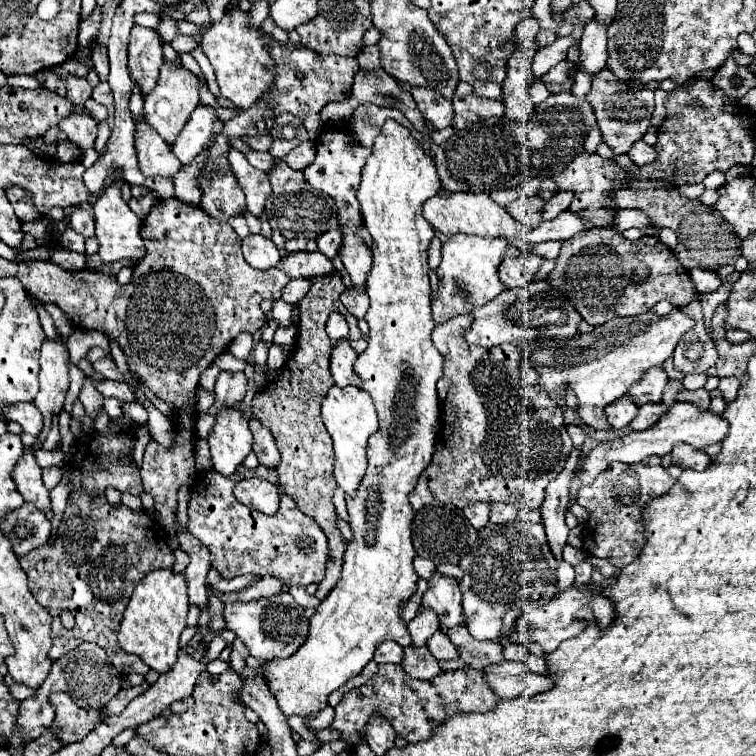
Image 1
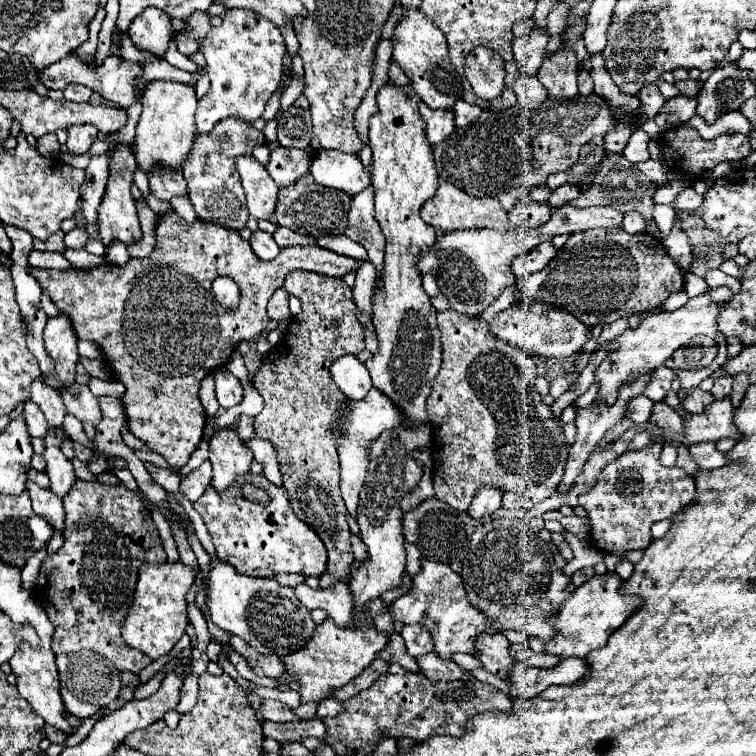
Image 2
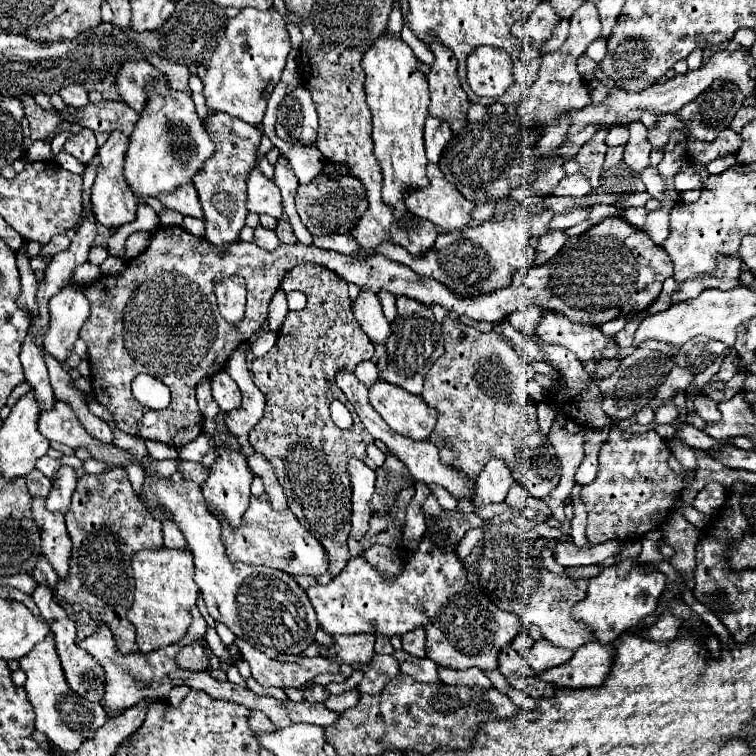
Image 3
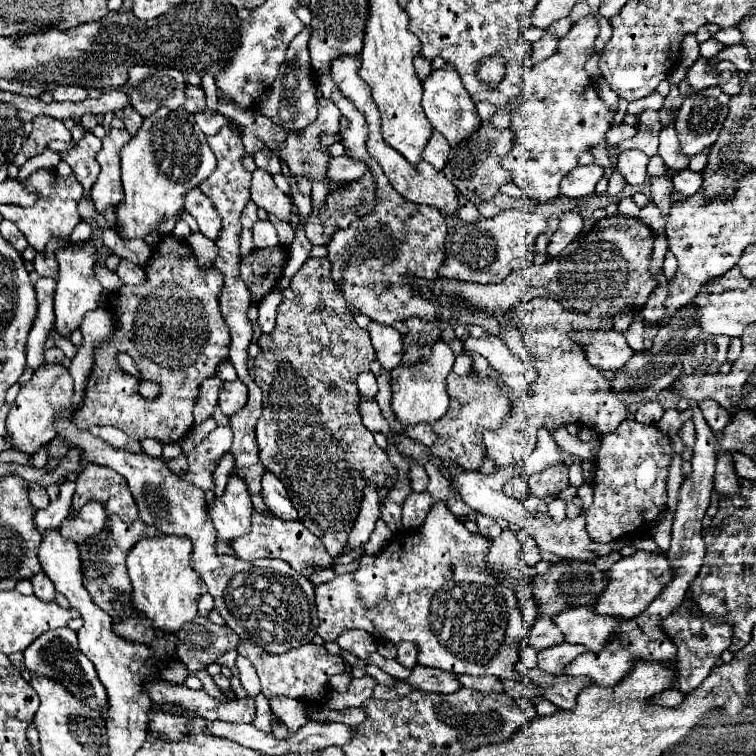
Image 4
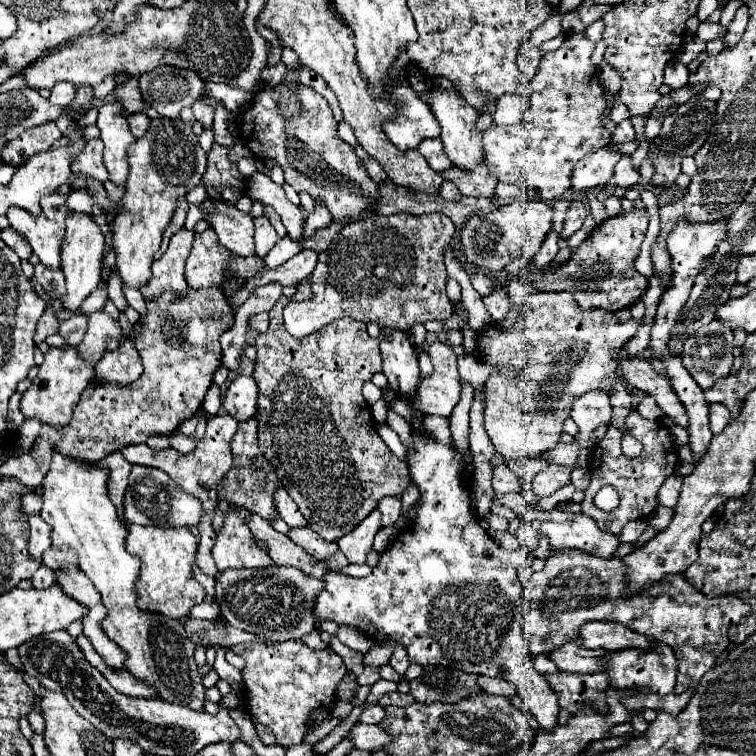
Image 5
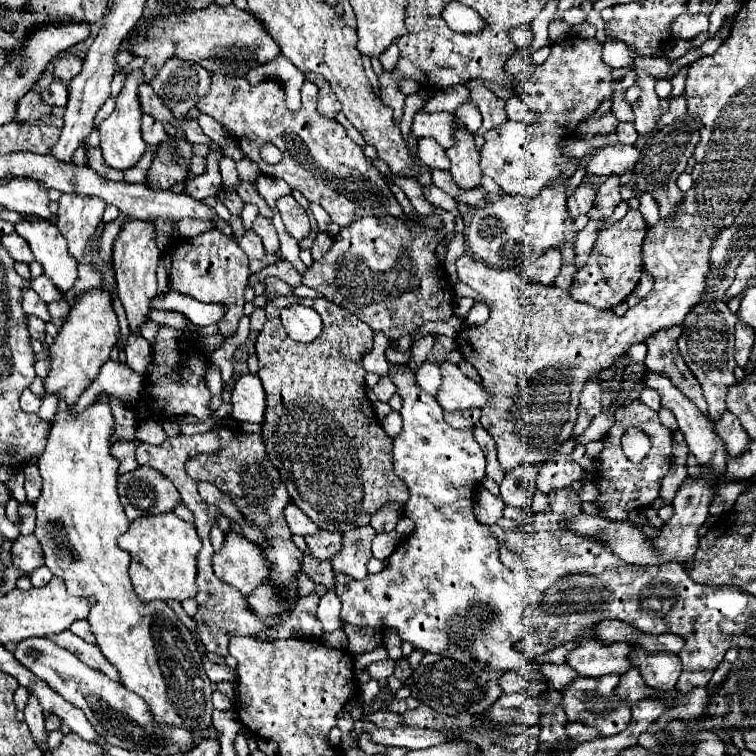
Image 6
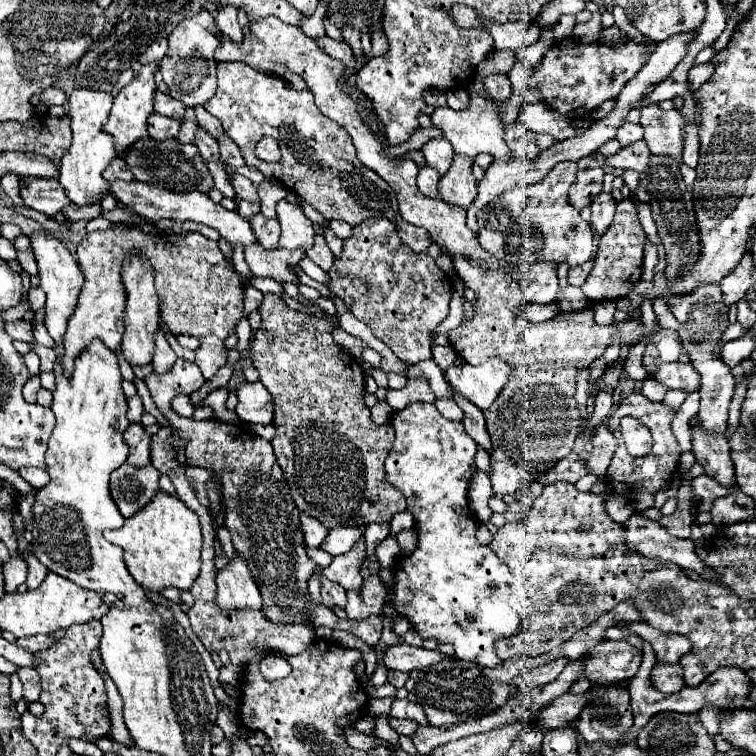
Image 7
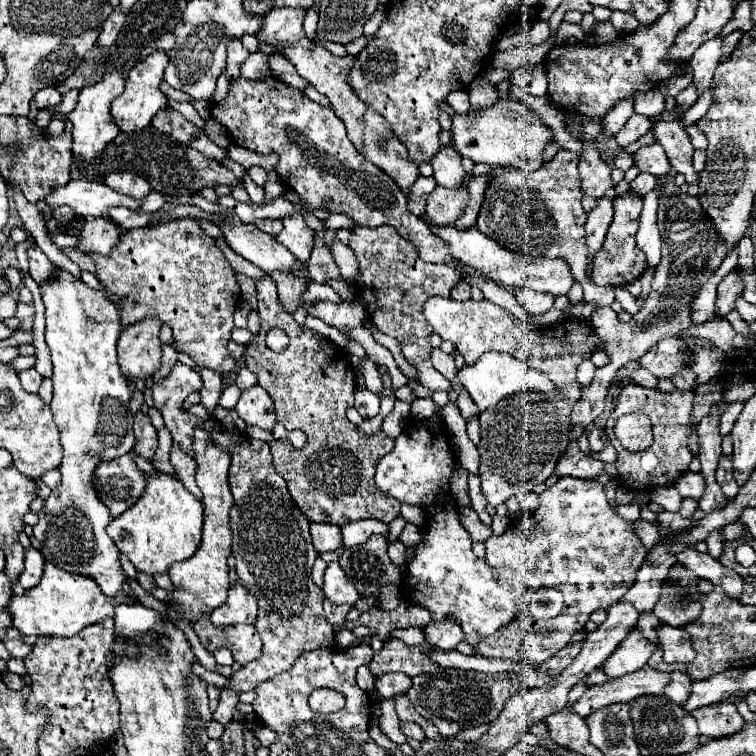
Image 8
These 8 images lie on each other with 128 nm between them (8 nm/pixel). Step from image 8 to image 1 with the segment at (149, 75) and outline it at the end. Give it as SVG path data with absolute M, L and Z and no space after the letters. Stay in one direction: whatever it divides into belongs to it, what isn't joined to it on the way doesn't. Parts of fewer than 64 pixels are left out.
M116 182L104 190L102 196L94 202L94 218L96 218L96 238L100 242L100 258L104 262L118 262L118 260L130 260L132 264L138 264L144 254L144 242L140 238L140 224L142 220L128 208L128 204L120 196L122 182Z

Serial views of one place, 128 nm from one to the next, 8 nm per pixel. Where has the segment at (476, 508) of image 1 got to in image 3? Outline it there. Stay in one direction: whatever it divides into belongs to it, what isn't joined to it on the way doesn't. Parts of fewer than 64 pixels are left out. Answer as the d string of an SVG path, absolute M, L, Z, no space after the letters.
M490 460L476 478L476 496L472 498L474 506L482 508L488 504L504 502L512 482L512 474L504 460Z

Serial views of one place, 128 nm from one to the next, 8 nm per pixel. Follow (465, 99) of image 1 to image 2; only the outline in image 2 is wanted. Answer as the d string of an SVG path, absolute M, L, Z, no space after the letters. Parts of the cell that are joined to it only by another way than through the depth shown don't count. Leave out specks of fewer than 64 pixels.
M458 100L456 102L456 108L454 108L454 114L456 114L456 126L468 126L470 122L474 122L478 116L480 116L480 108L474 106L474 104L468 104L466 100Z

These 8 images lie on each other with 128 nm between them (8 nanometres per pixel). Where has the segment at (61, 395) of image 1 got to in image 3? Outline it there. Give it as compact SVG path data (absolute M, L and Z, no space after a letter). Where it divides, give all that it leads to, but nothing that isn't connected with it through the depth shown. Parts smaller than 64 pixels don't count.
M64 286L56 296L52 296L48 310L50 322L44 332L44 348L60 362L66 362L82 324L90 316L90 304L78 288Z

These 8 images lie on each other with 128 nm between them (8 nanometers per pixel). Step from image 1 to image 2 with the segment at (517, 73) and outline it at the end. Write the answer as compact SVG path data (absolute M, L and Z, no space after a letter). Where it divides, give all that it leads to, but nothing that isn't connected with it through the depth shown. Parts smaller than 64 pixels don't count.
M538 28L530 36L514 38L512 50L514 60L518 64L518 70L522 76L534 76L540 70L540 64L544 60L544 48L548 44L548 34L542 34Z

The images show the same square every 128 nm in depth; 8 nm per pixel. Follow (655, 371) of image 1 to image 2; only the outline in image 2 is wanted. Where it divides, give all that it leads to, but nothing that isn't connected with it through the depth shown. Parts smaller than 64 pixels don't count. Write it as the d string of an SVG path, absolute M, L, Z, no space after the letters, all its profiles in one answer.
M660 366L654 374L652 374L652 378L650 378L650 382L646 384L646 388L642 390L642 394L646 396L646 398L650 398L652 402L660 402L664 396L666 396L666 392L670 390L670 382L674 380L674 372L670 370L670 368L666 368L666 366Z

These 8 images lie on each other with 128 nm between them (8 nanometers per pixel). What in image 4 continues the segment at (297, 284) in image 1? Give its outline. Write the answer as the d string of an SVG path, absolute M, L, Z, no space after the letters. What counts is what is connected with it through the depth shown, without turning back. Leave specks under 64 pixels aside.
M270 292L270 294L262 300L262 304L260 304L260 308L258 308L258 312L260 312L258 324L260 324L262 332L272 332L272 330L274 330L276 308L280 306L280 302L282 302L282 292Z

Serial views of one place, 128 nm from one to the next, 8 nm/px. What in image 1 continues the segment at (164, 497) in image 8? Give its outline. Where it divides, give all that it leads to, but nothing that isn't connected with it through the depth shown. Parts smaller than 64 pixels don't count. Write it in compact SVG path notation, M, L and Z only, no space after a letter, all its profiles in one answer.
M156 570L134 588L118 632L118 644L124 652L140 656L156 672L166 672L178 658L180 634L186 628L188 594L184 574L172 574L172 570Z

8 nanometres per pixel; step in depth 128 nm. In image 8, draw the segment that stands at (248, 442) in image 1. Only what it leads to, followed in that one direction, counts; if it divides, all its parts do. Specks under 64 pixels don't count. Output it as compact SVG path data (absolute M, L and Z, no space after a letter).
M234 582L228 590L228 600L224 604L220 604L218 608L214 608L210 618L216 626L242 624L242 622L254 624L256 614L258 614L256 596L252 592L248 592L248 588L244 588L244 584Z

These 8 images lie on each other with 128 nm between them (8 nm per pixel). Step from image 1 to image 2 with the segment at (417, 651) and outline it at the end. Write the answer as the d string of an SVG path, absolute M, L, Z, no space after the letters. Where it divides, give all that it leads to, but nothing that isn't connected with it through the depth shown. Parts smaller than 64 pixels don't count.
M428 652L424 656L418 656L416 662L418 662L420 672L428 680L460 680L460 678L472 678L460 666L452 664L452 660L440 658L436 652Z

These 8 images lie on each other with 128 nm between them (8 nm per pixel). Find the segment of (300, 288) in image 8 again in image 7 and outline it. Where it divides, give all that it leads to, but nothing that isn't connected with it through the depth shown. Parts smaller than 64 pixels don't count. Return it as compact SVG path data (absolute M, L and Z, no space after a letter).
M250 244L248 248L244 248L244 258L250 266L252 276L260 278L260 276L270 276L274 280L278 280L280 284L284 282L294 282L298 284L298 276L294 274L294 266L302 260L304 250L296 248L296 250L266 250L260 244Z

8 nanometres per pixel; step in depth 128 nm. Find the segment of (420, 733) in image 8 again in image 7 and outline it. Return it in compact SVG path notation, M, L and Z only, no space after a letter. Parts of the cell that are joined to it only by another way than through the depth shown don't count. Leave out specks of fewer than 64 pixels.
M390 718L390 726L398 732L398 734L404 734L404 736L410 736L412 732L416 732L418 724L414 720L400 720L400 718Z

